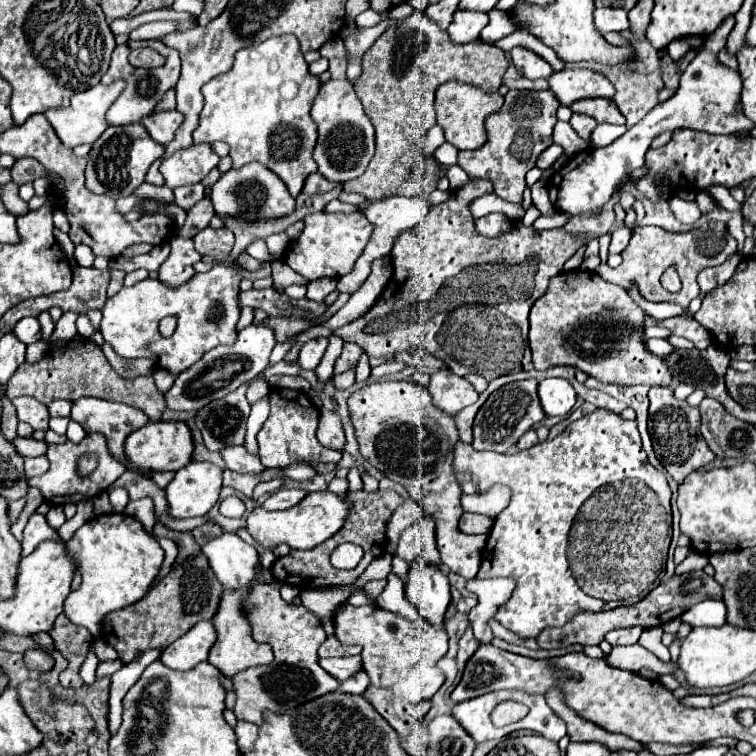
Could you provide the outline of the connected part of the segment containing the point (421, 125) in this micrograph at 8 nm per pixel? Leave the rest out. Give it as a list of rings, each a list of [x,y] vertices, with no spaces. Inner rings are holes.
[[[414,12],[410,18],[402,20],[402,24],[388,28],[370,46],[366,56],[362,56],[362,74],[360,74],[358,80],[354,80],[354,90],[358,94],[360,102],[364,104],[364,112],[370,118],[374,130],[376,130],[376,154],[370,160],[364,176],[350,180],[350,182],[344,182],[344,190],[360,192],[366,198],[384,198],[384,196],[394,196],[394,194],[428,196],[430,192],[434,192],[438,188],[440,162],[436,162],[434,158],[424,160],[422,148],[424,148],[428,128],[436,122],[436,112],[434,112],[436,88],[444,82],[458,80],[458,82],[472,84],[472,86],[492,94],[500,88],[502,74],[506,72],[506,68],[508,68],[508,60],[506,60],[506,54],[500,48],[486,44],[482,40],[474,40],[470,44],[452,44],[448,32],[440,30],[426,14]],[[420,162],[426,164],[426,172],[424,172],[422,178],[414,178],[412,168],[418,166]]]

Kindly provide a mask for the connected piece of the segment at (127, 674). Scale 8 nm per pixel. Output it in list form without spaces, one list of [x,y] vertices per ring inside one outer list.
[[[146,650],[136,660],[132,660],[130,664],[124,664],[122,670],[112,674],[110,700],[108,700],[108,706],[110,706],[110,712],[108,712],[108,730],[110,730],[112,736],[114,736],[114,732],[118,732],[120,722],[122,722],[122,698],[126,696],[130,686],[134,686],[138,682],[140,674],[146,670],[146,666],[160,658],[160,652],[162,650]]]

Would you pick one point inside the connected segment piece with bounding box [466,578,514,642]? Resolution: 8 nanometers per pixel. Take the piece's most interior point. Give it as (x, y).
(493, 592)

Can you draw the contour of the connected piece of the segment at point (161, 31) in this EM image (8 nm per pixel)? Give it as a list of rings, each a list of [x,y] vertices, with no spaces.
[[[150,22],[150,24],[142,24],[136,30],[132,30],[128,36],[130,40],[140,40],[140,38],[162,38],[170,32],[176,30],[174,22]]]

